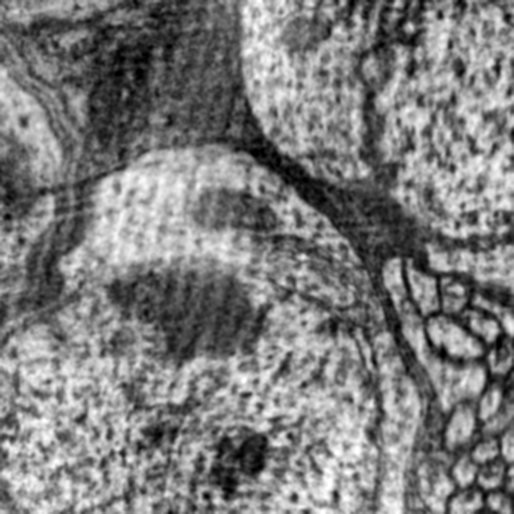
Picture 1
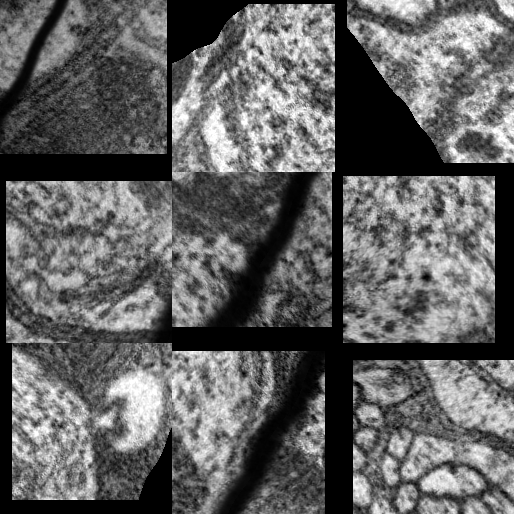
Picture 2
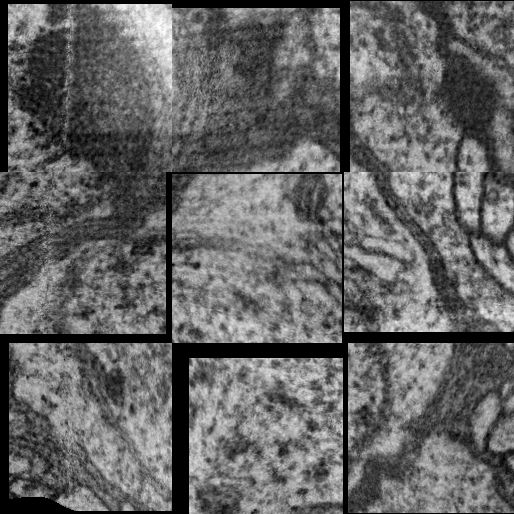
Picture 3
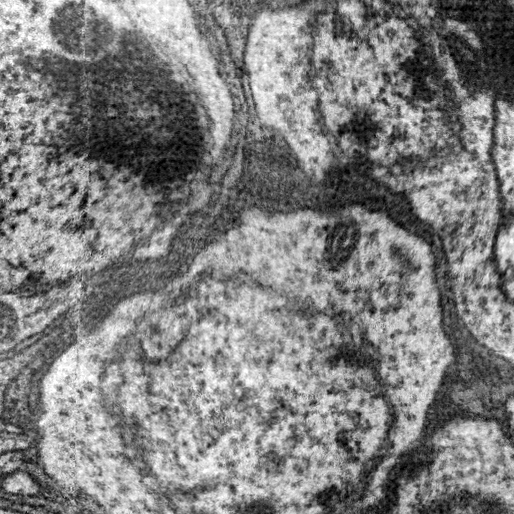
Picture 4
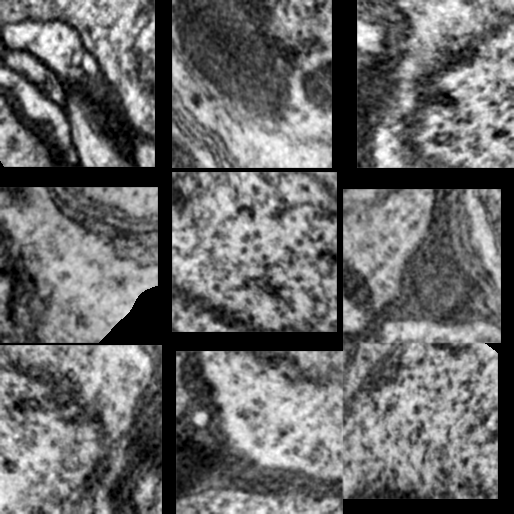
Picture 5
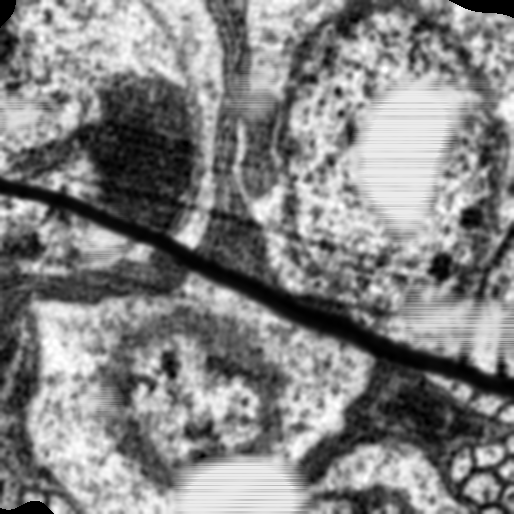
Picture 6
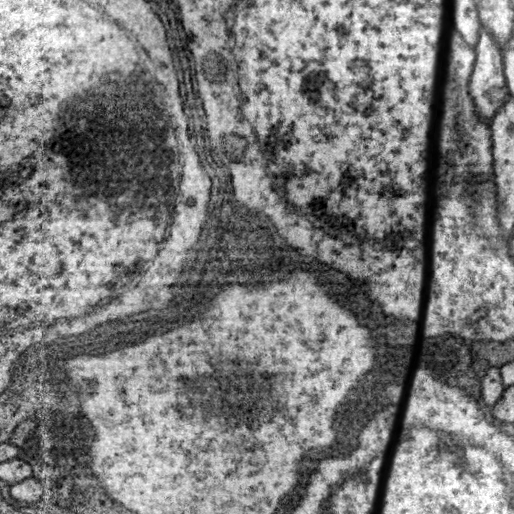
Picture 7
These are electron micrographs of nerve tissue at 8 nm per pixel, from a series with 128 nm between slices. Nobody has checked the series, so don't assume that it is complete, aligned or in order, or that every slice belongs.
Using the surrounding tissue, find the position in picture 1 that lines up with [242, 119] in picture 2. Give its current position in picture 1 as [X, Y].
[352, 494]

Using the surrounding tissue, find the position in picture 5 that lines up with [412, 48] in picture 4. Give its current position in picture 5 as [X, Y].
[264, 299]

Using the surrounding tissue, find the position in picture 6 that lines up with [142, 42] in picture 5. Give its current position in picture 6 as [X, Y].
[430, 274]

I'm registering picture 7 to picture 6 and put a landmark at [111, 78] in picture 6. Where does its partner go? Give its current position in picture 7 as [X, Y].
[63, 78]

